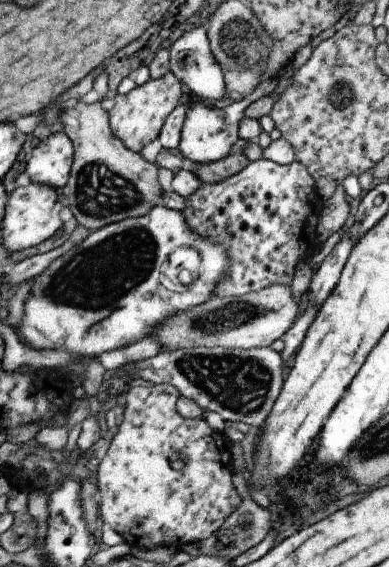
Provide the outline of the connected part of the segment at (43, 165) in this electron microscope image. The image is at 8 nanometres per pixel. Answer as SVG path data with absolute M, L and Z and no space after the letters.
M47 141L43 149L32 149L25 169L30 182L62 188L72 164L73 149L55 149L57 141Z

